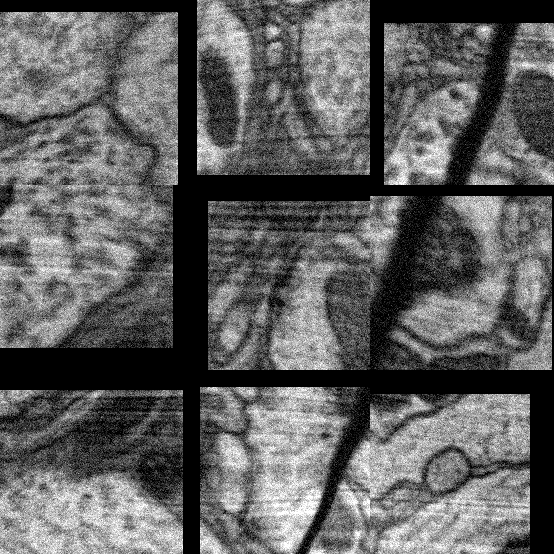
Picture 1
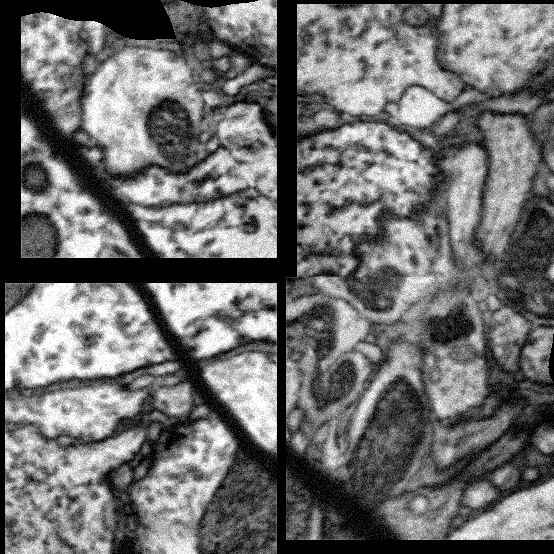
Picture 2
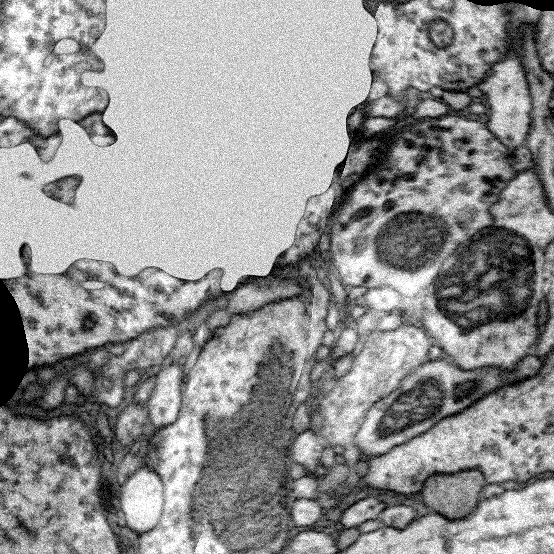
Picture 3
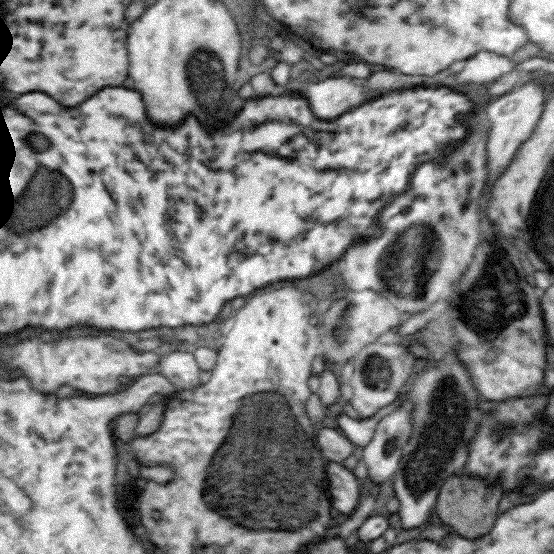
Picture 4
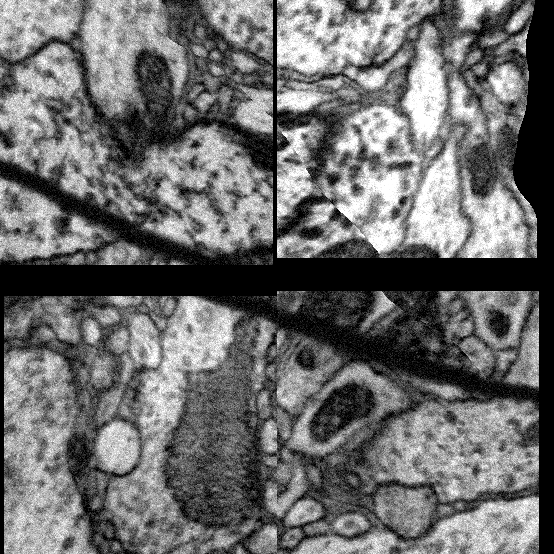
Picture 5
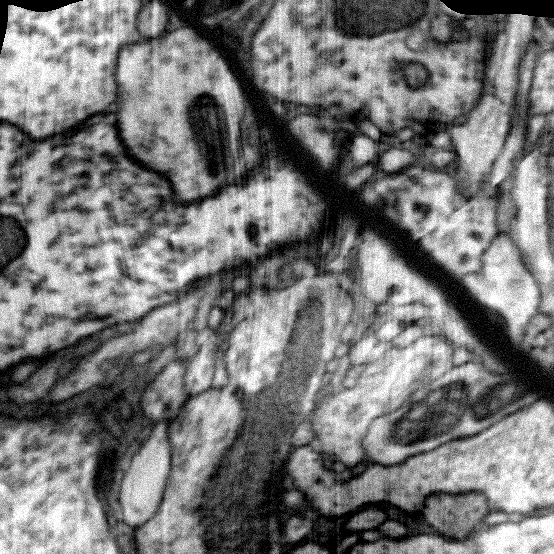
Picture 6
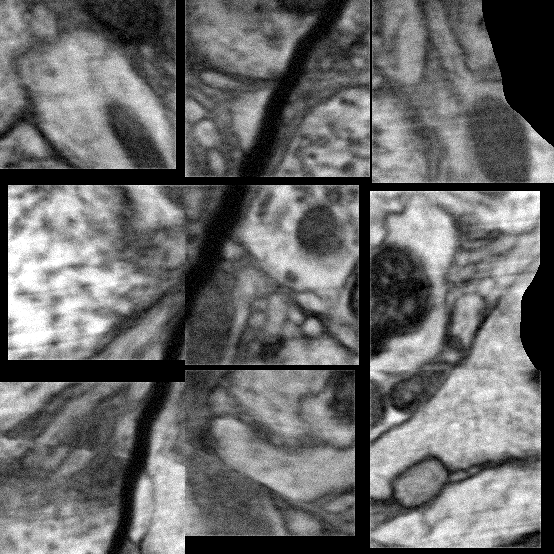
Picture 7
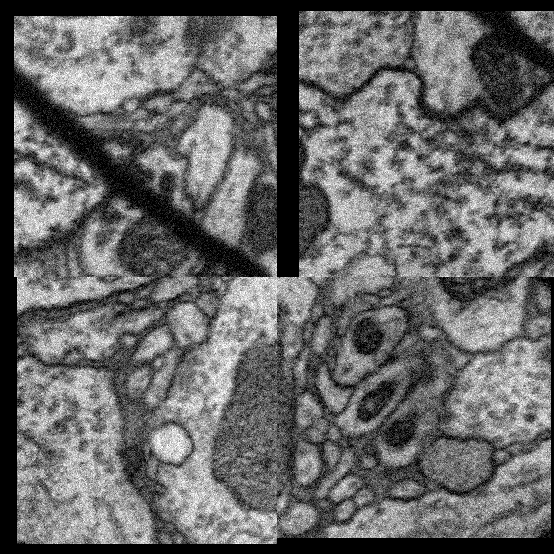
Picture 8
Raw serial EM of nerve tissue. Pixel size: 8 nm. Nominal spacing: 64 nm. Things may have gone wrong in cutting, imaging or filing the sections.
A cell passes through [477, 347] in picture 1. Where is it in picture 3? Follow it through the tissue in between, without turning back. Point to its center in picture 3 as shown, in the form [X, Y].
[435, 392]

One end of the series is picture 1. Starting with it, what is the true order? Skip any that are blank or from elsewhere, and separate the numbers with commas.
1, 7, 6, 3, 5, 8, 4, 2

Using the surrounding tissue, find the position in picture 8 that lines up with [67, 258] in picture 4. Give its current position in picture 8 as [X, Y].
[332, 272]

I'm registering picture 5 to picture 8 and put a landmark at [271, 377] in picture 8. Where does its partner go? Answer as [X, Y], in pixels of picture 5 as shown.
[215, 400]

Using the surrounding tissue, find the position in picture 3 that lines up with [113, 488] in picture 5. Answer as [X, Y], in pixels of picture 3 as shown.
[140, 539]

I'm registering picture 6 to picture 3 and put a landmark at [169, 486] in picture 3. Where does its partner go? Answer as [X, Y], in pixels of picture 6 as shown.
[176, 469]

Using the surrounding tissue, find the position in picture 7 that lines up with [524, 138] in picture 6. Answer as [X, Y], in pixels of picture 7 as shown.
[445, 44]

